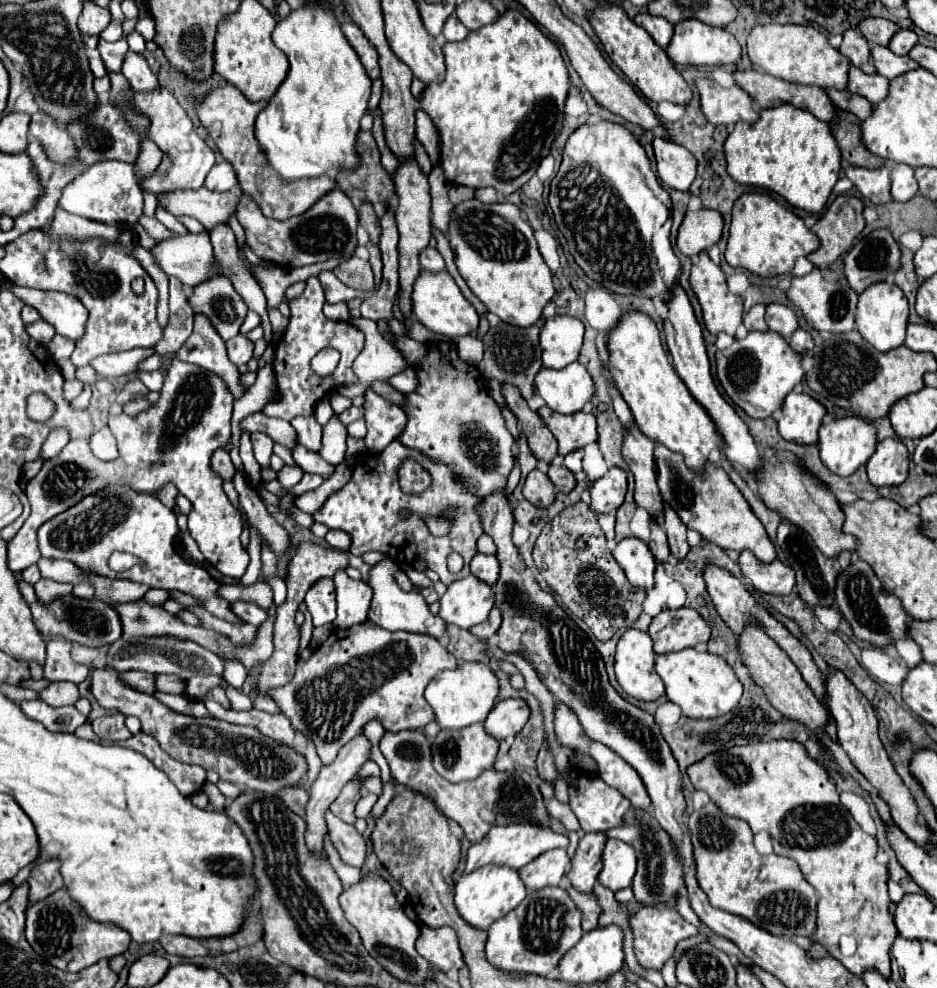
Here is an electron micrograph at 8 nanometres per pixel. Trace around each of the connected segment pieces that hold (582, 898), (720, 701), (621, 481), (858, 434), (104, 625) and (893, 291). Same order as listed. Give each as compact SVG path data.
M568 885L568 893L572 897L572 901L576 901L576 905L582 909L582 929L590 931L598 927L598 917L602 913L602 907L596 901L594 893L580 893L580 891L572 891Z
M684 649L676 653L664 653L656 657L656 673L666 685L668 701L676 703L686 717L712 719L732 711L742 697L742 683L734 675L724 657L712 653L700 653L696 649Z
M620 467L608 469L608 473L600 479L596 479L590 487L590 507L596 513L614 513L626 495L628 479L626 471Z
M848 415L848 417L842 417L842 419L836 419L836 421L830 421L830 423L824 423L820 427L820 441L818 441L818 447L820 447L820 457L822 457L822 463L836 475L840 477L848 477L852 475L860 465L866 465L868 459L872 457L872 453L876 451L876 427L862 419L862 417L854 417L854 415Z
M64 595L50 603L34 601L30 609L34 615L34 625L42 635L60 635L72 643L80 643L86 647L104 647L120 639L122 635L118 613L100 599L78 599L74 595Z
M884 281L884 283L874 283L870 285L858 299L858 309L856 309L856 323L858 323L858 331L860 335L874 345L880 351L890 351L896 349L904 343L904 335L906 335L906 325L908 325L908 299L904 297L904 293L900 293L900 287Z

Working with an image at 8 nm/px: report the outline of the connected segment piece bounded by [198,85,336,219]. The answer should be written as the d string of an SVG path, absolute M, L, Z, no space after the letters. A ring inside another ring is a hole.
M226 85L226 87L212 89L206 95L202 105L198 107L198 115L208 135L214 139L216 147L224 155L224 159L232 163L242 191L248 193L260 205L266 217L290 219L294 215L302 215L320 197L330 193L336 187L336 181L330 179L328 175L320 175L314 179L300 179L300 181L284 181L272 169L272 165L268 165L268 159L264 157L264 151L260 149L260 143L254 137L254 123L258 113L264 109L264 105L268 105L268 101L252 103L234 85ZM286 183L292 183L292 185L286 185Z

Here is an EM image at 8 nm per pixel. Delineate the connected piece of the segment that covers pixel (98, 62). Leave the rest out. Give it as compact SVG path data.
M94 49L94 51L88 51L88 59L90 59L90 69L92 69L94 77L102 77L102 75L106 75L106 73L108 73L96 49Z

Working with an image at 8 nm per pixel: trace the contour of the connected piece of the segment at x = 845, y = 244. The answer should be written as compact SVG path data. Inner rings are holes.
M836 197L832 205L826 209L824 217L818 219L812 227L812 231L820 239L820 247L808 255L808 261L824 269L832 265L840 255L844 255L864 229L862 209L864 205L858 197Z

